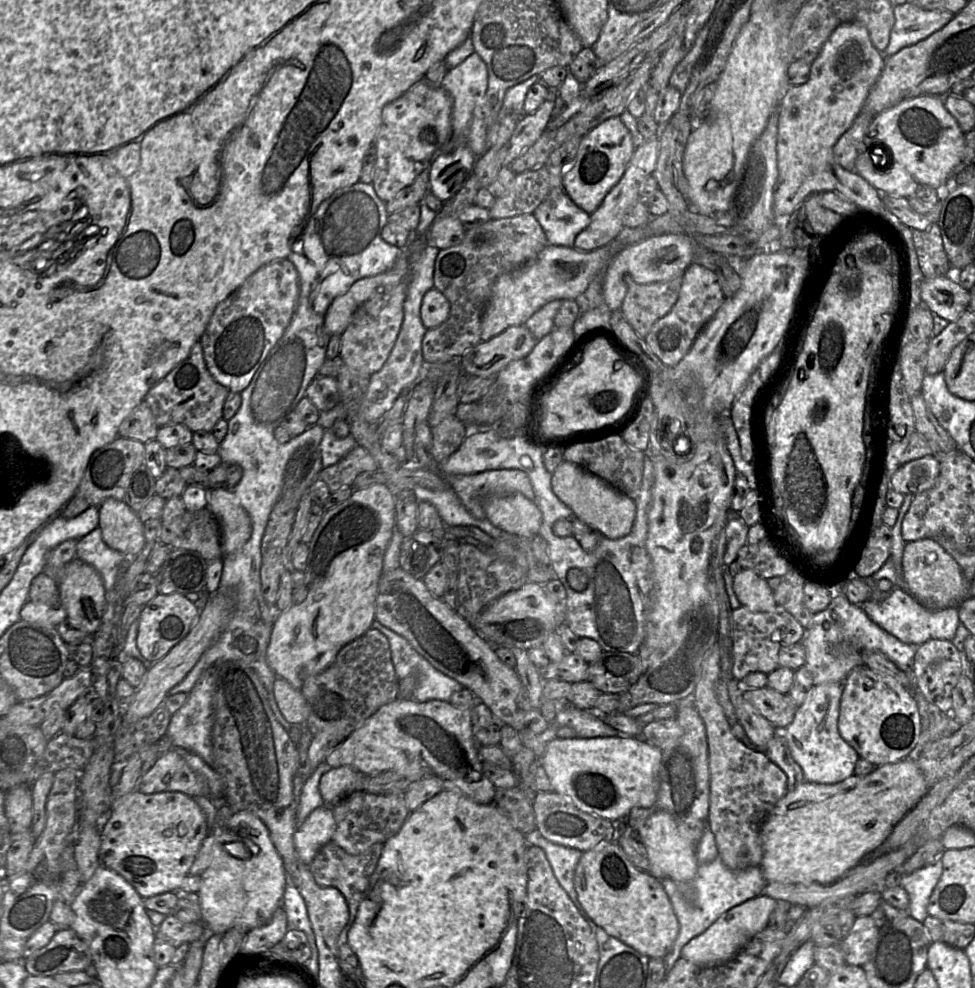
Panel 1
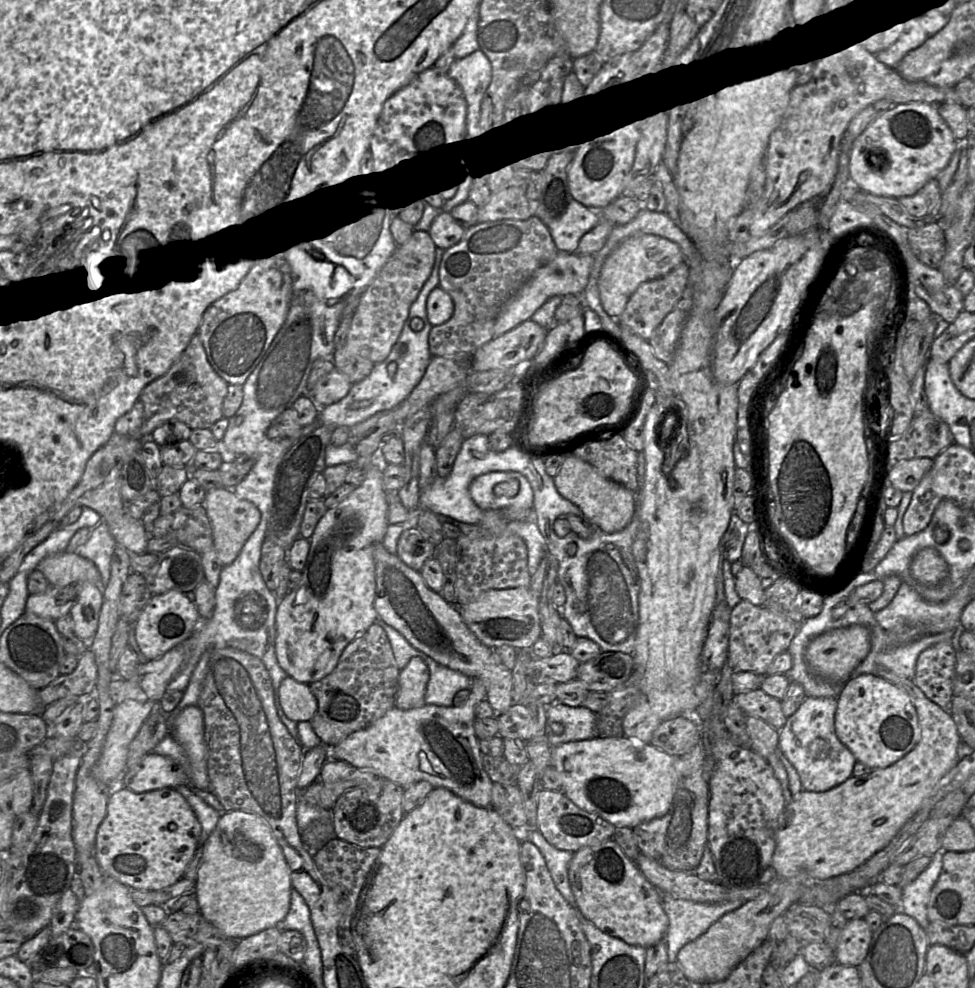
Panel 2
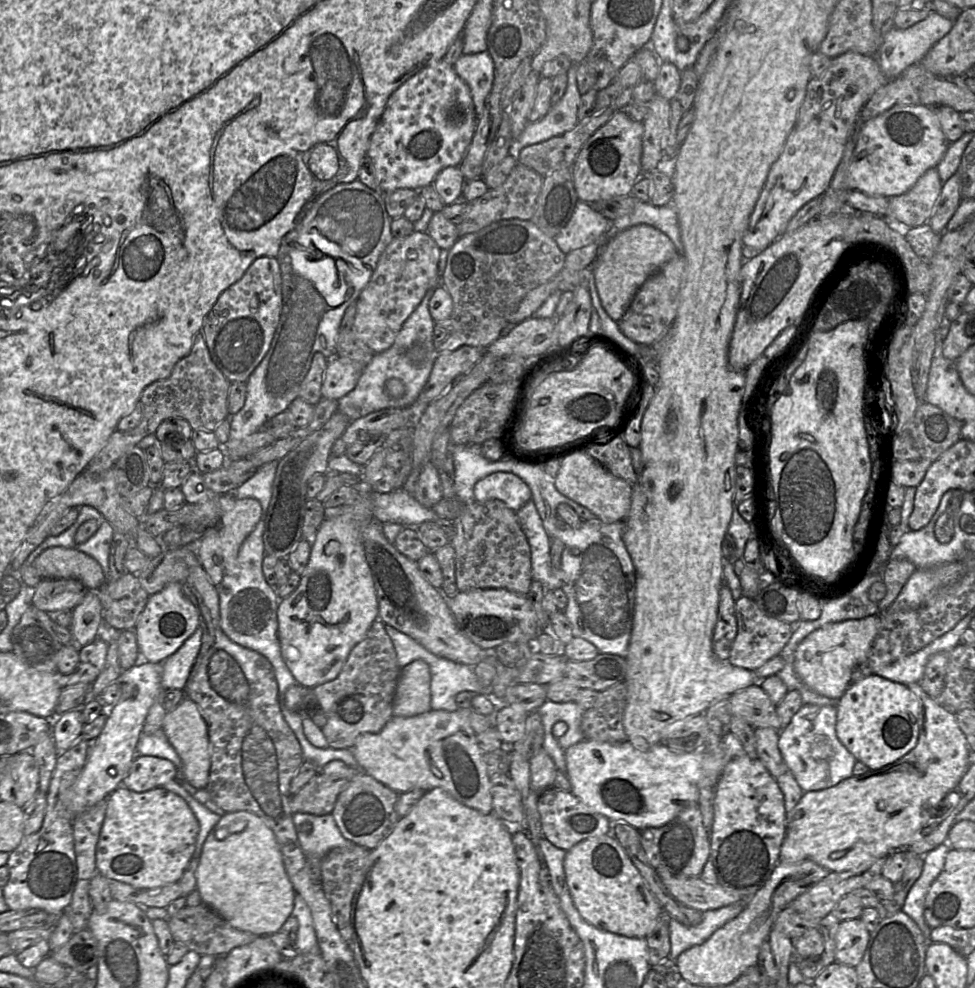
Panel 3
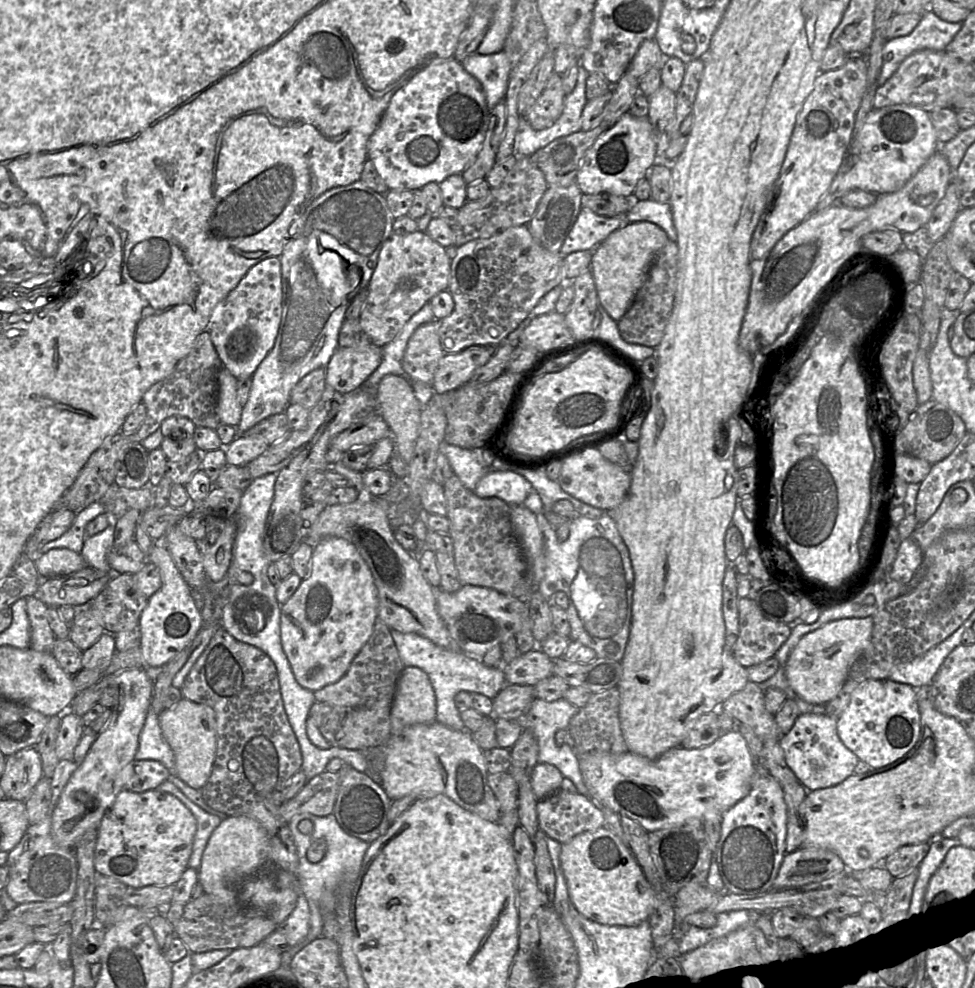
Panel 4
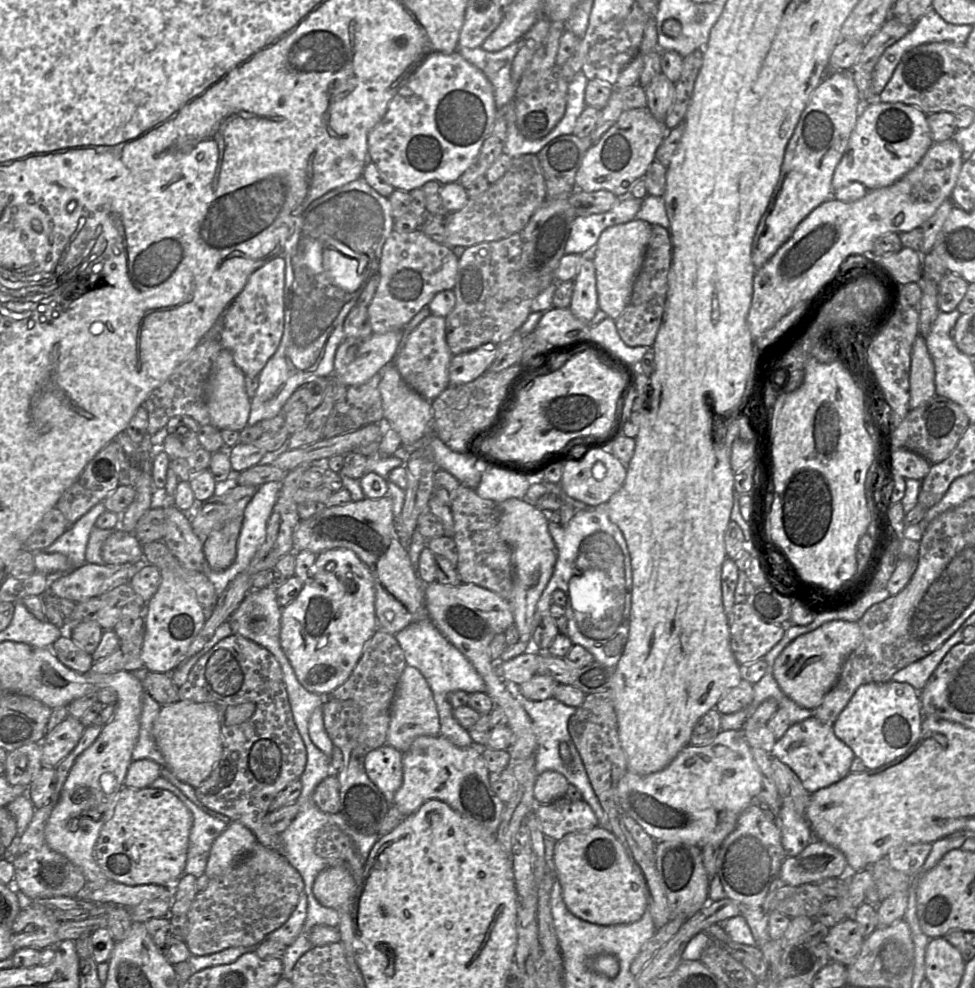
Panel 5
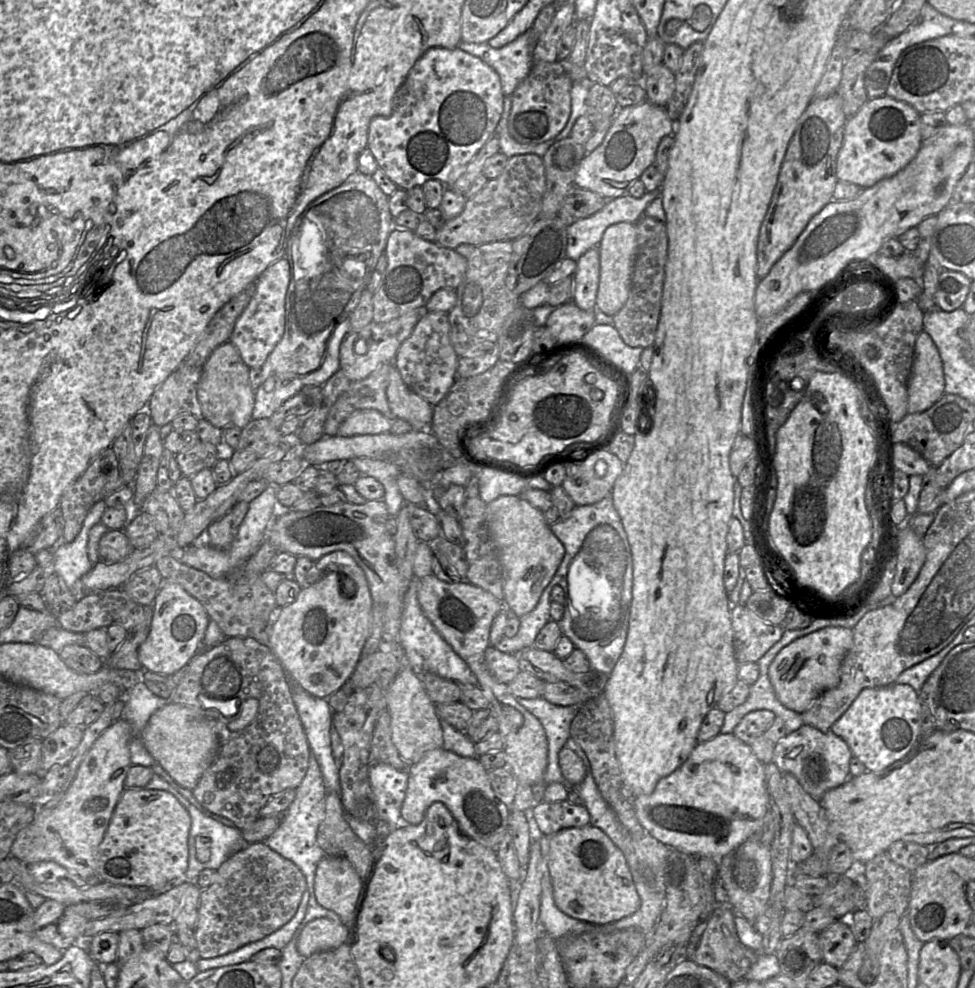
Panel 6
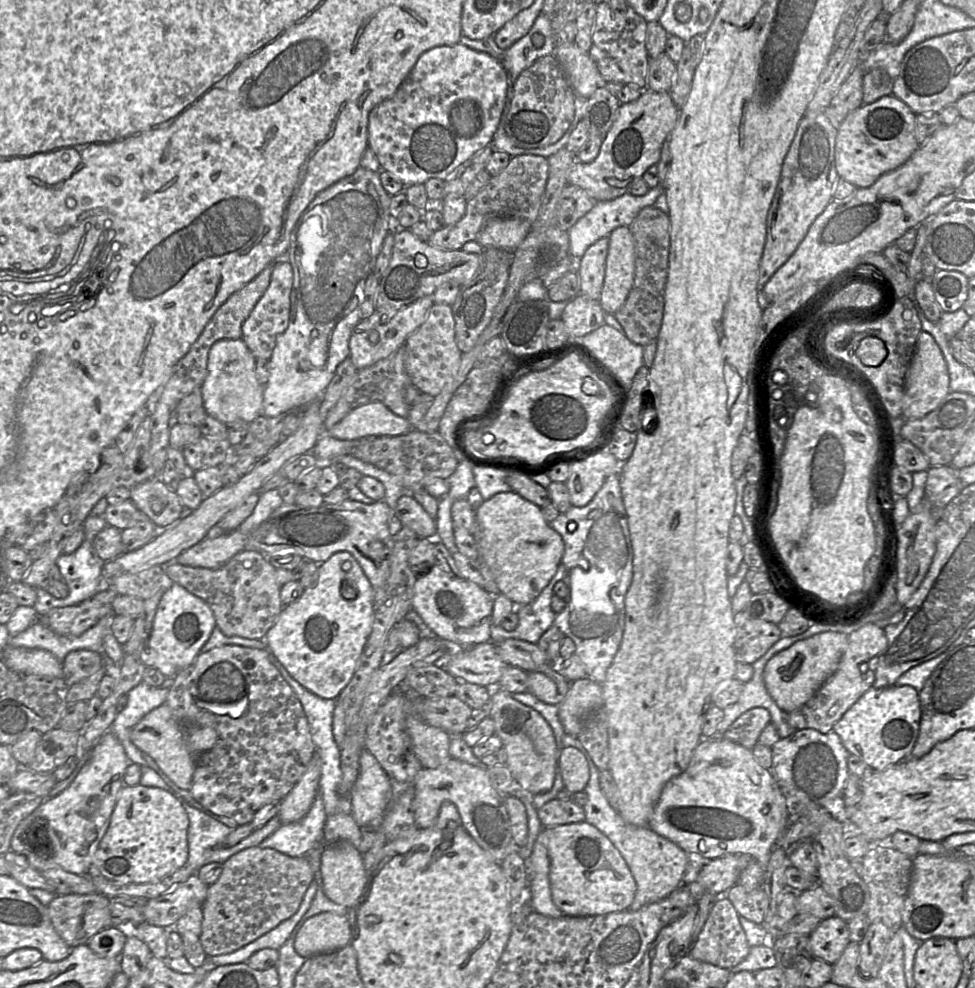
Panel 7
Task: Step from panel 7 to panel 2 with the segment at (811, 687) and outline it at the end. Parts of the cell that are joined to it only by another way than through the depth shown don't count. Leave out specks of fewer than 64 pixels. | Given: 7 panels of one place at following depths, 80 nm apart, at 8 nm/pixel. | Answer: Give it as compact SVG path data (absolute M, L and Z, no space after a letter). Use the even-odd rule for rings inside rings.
M853 624L829 630L814 637L806 648L806 661L810 670L816 675L833 682L846 683L870 649L870 630L863 625Z

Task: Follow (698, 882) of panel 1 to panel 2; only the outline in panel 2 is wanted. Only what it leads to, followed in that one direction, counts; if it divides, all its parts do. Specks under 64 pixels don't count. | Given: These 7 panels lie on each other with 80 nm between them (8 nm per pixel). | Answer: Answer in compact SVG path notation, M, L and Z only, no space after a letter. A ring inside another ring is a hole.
M667 892L661 893L661 902L669 919L665 936L668 962L677 959L679 950L687 943L704 934L724 914L734 911L746 901L700 903L675 898Z

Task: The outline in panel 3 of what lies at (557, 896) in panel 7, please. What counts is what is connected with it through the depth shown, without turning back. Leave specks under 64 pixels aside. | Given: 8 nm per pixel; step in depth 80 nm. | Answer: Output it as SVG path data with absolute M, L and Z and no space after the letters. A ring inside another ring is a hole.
M613 836L589 838L574 845L566 852L564 871L575 907L585 921L599 930L646 939L661 922L660 904Z

